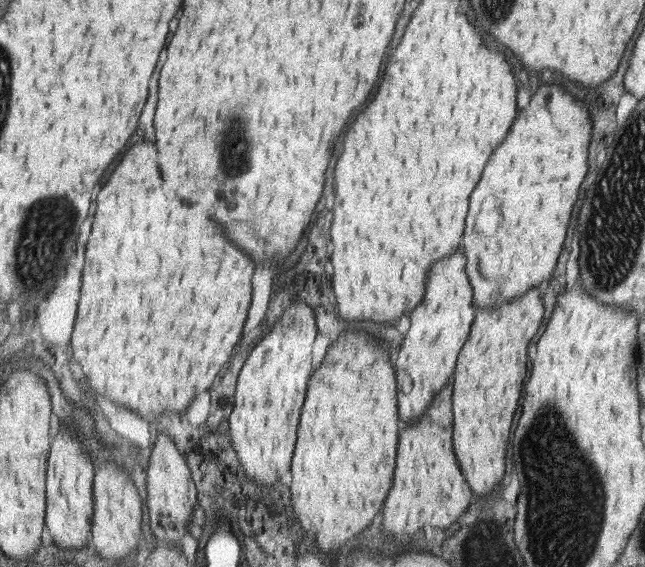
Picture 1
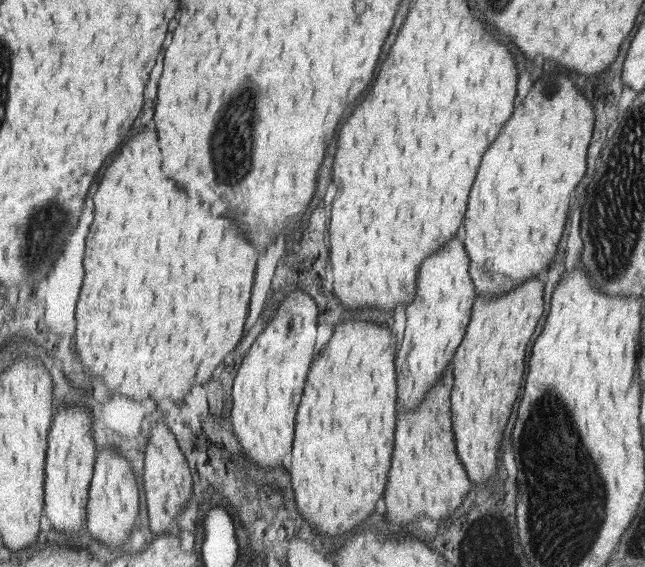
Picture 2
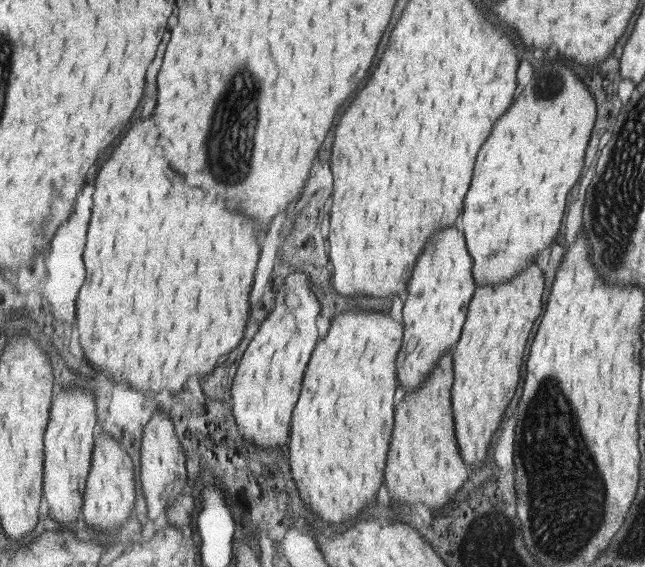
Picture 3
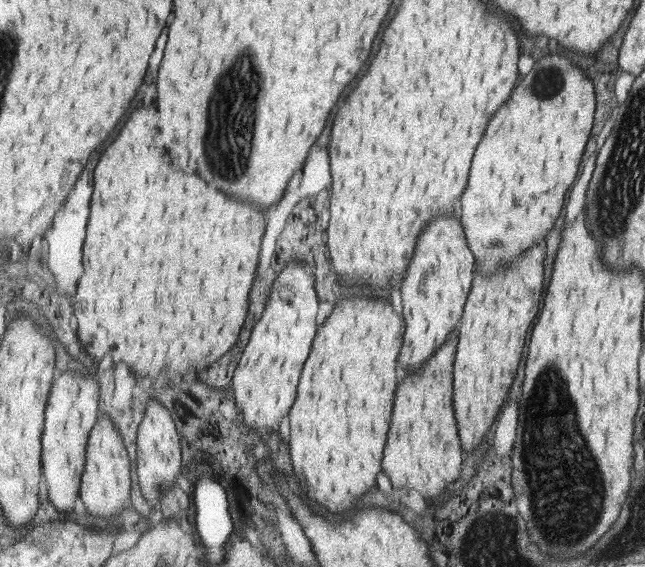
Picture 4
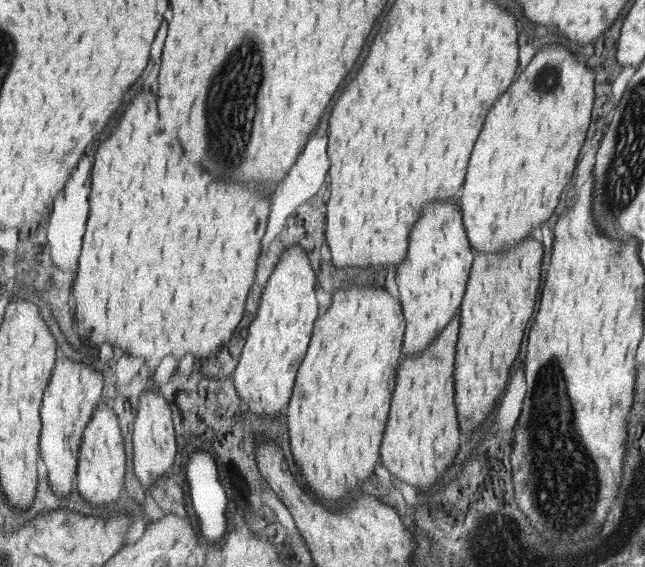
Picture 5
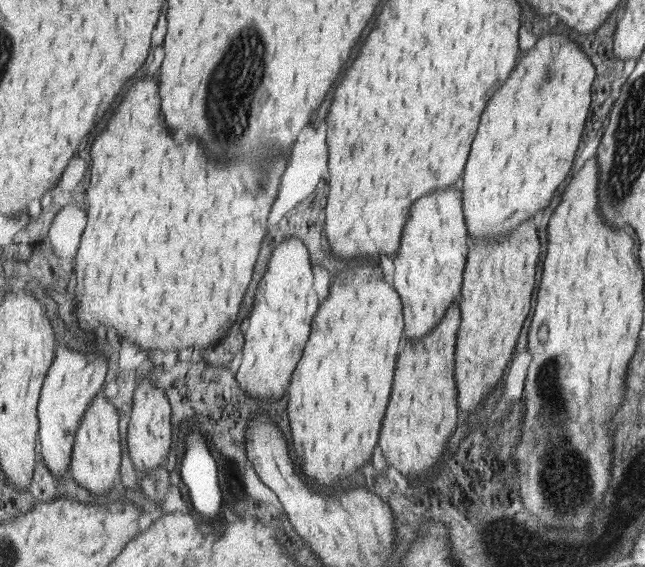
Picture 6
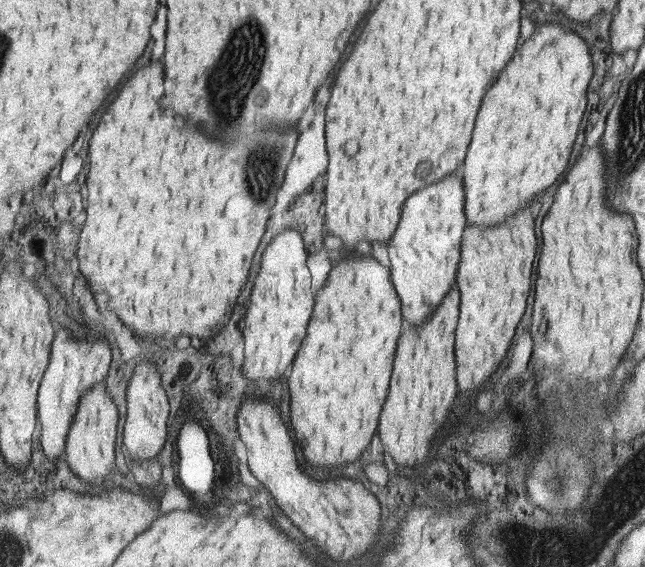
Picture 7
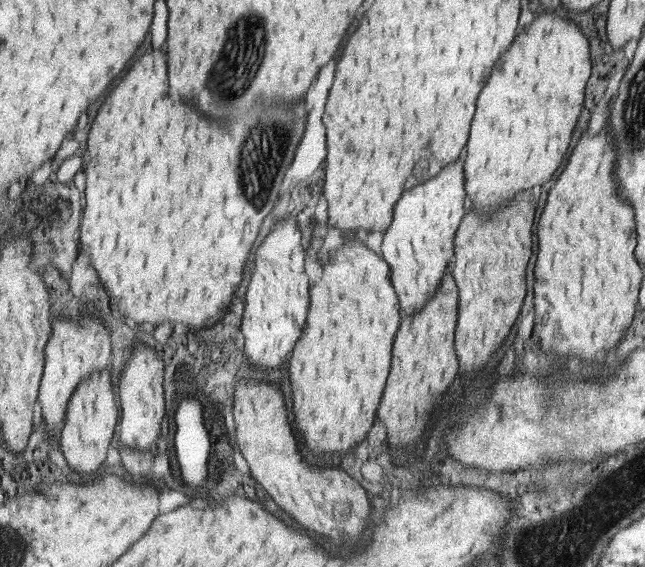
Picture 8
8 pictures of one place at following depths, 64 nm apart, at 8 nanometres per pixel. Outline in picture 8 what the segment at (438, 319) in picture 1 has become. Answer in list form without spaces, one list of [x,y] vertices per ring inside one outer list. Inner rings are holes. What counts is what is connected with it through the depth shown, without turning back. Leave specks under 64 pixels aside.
[[[466,151],[461,153],[460,159],[452,162],[447,168],[441,170],[436,177],[428,181],[405,190],[400,197],[400,201],[395,206],[395,218],[387,232],[383,233],[382,254],[384,260],[390,263],[392,268],[392,282],[400,297],[404,314],[415,314],[439,290],[441,280],[447,272],[448,262],[454,261],[455,258],[455,237],[457,230],[460,229],[461,222],[467,211],[467,191],[466,191],[466,174],[464,172],[464,159]]]

